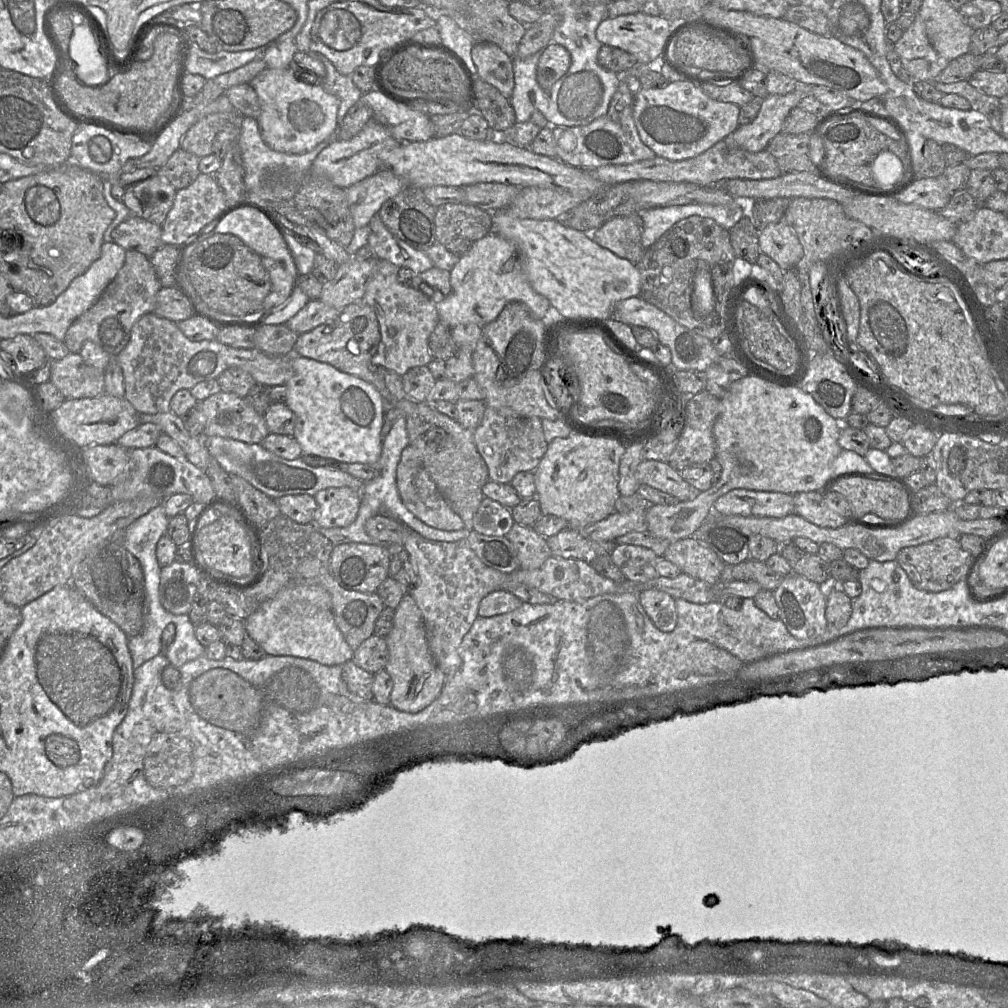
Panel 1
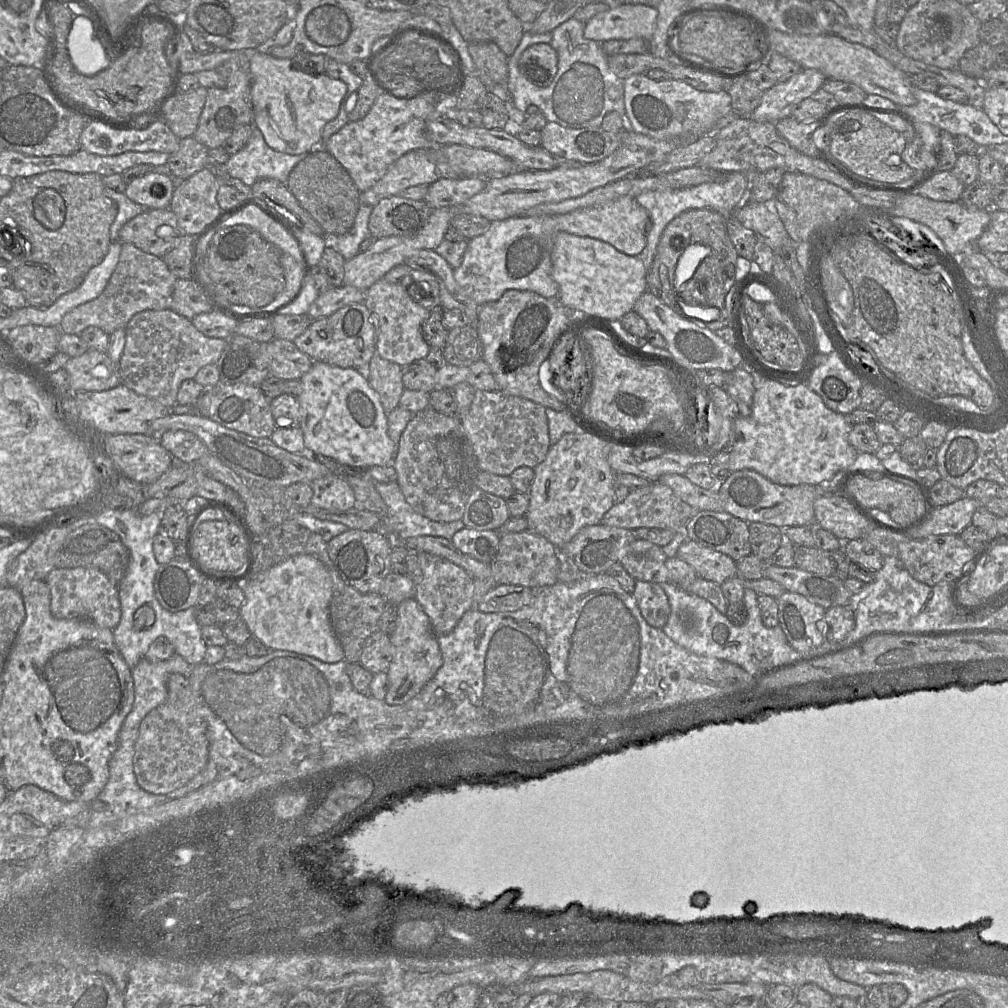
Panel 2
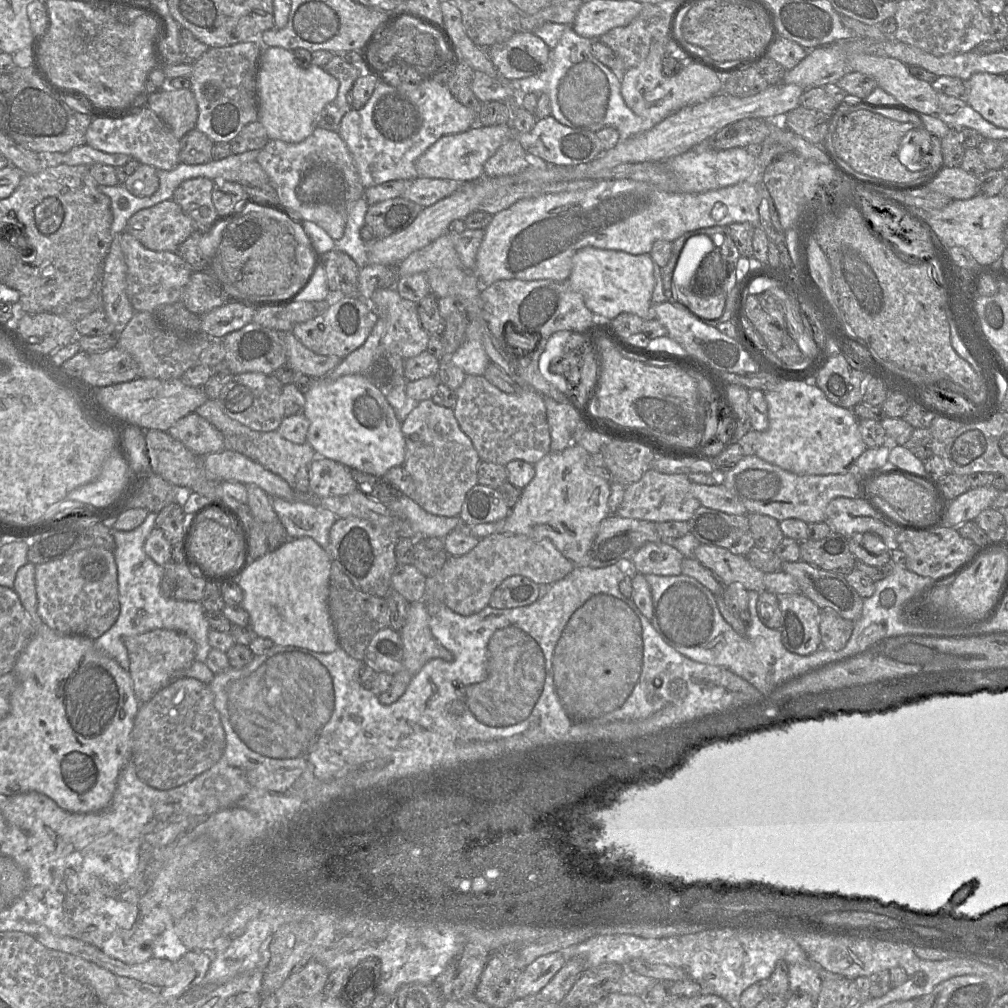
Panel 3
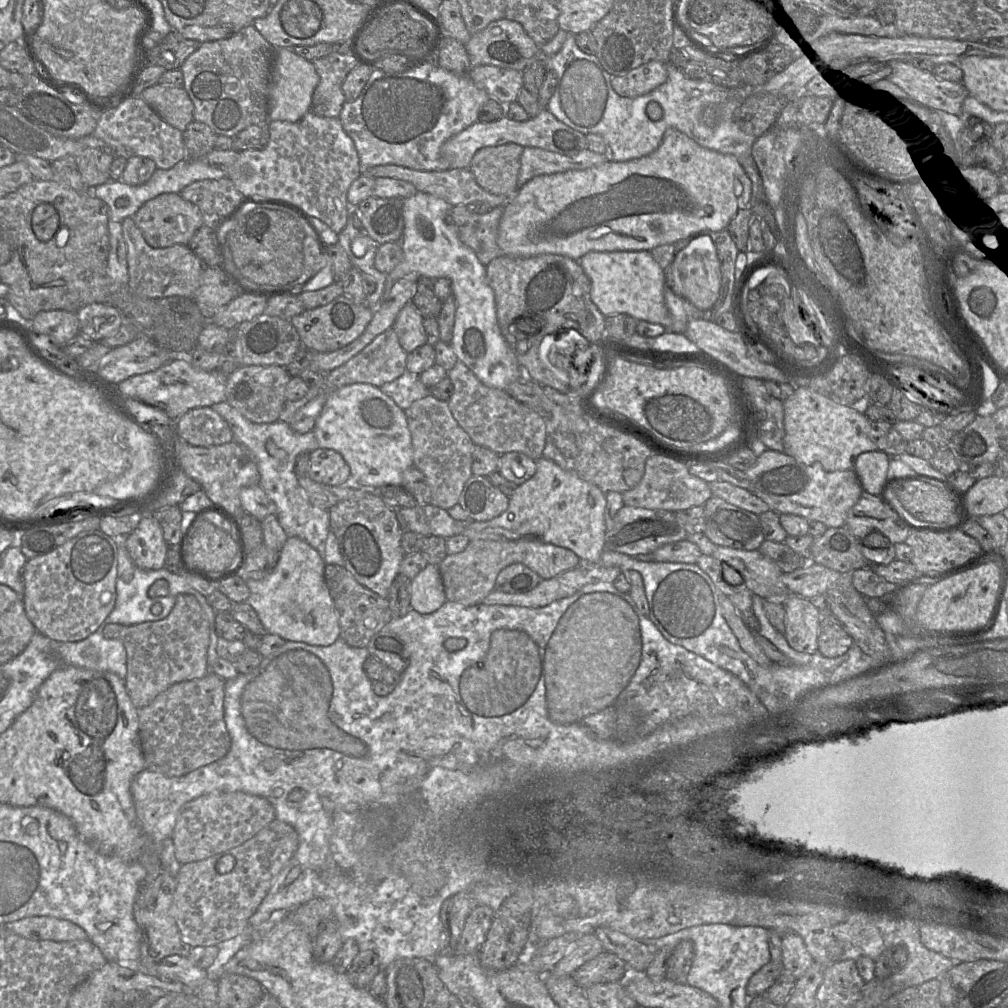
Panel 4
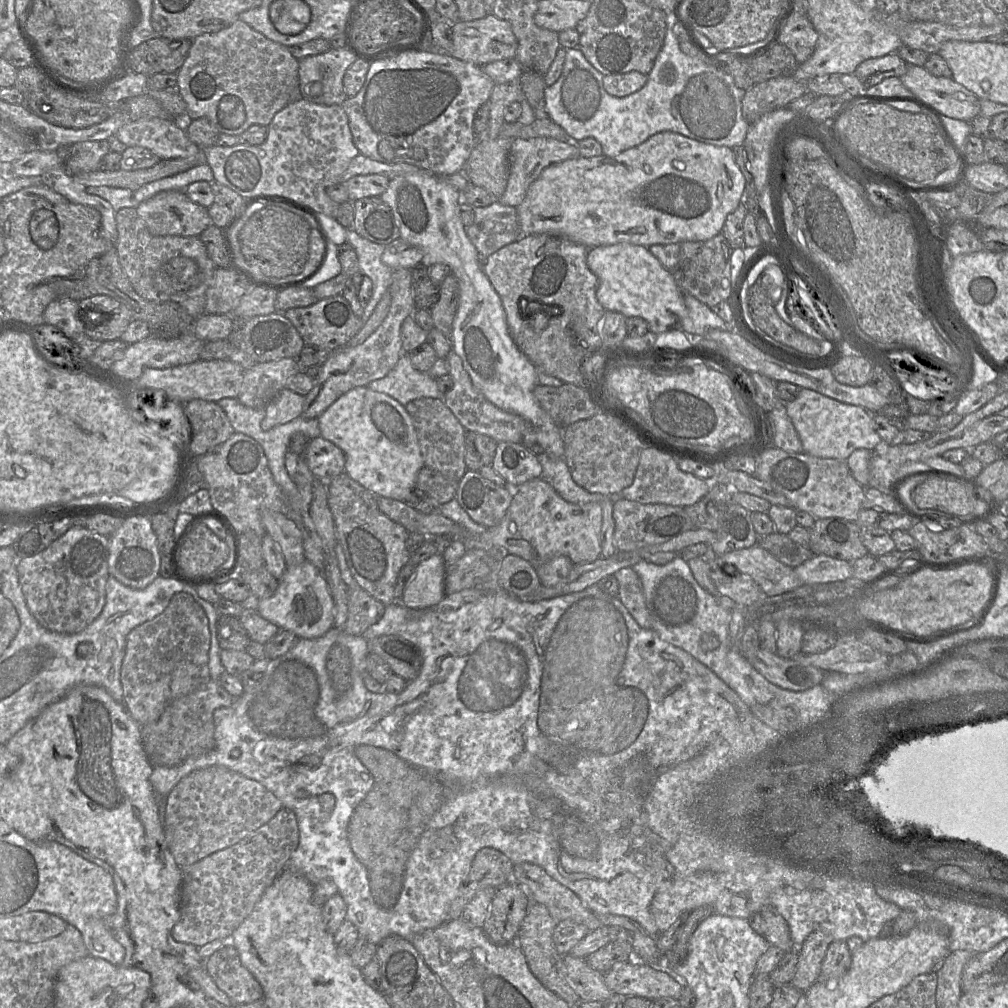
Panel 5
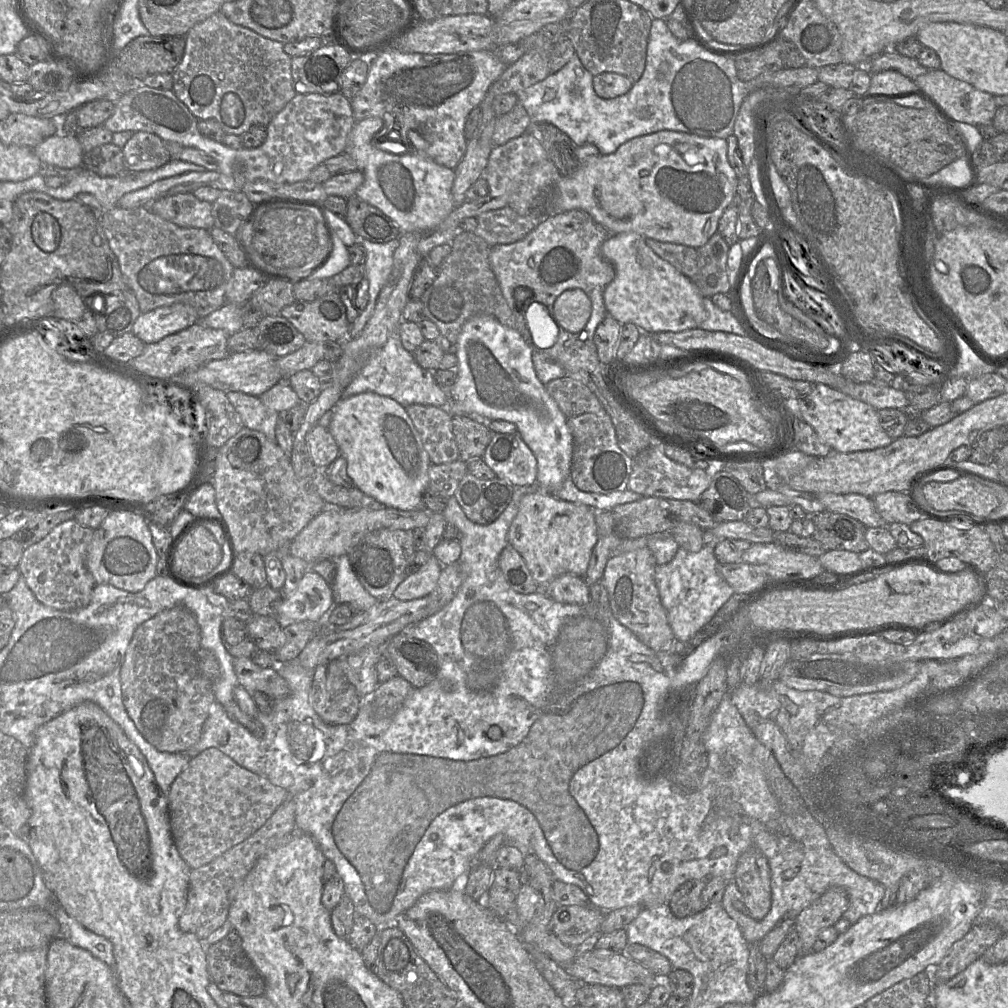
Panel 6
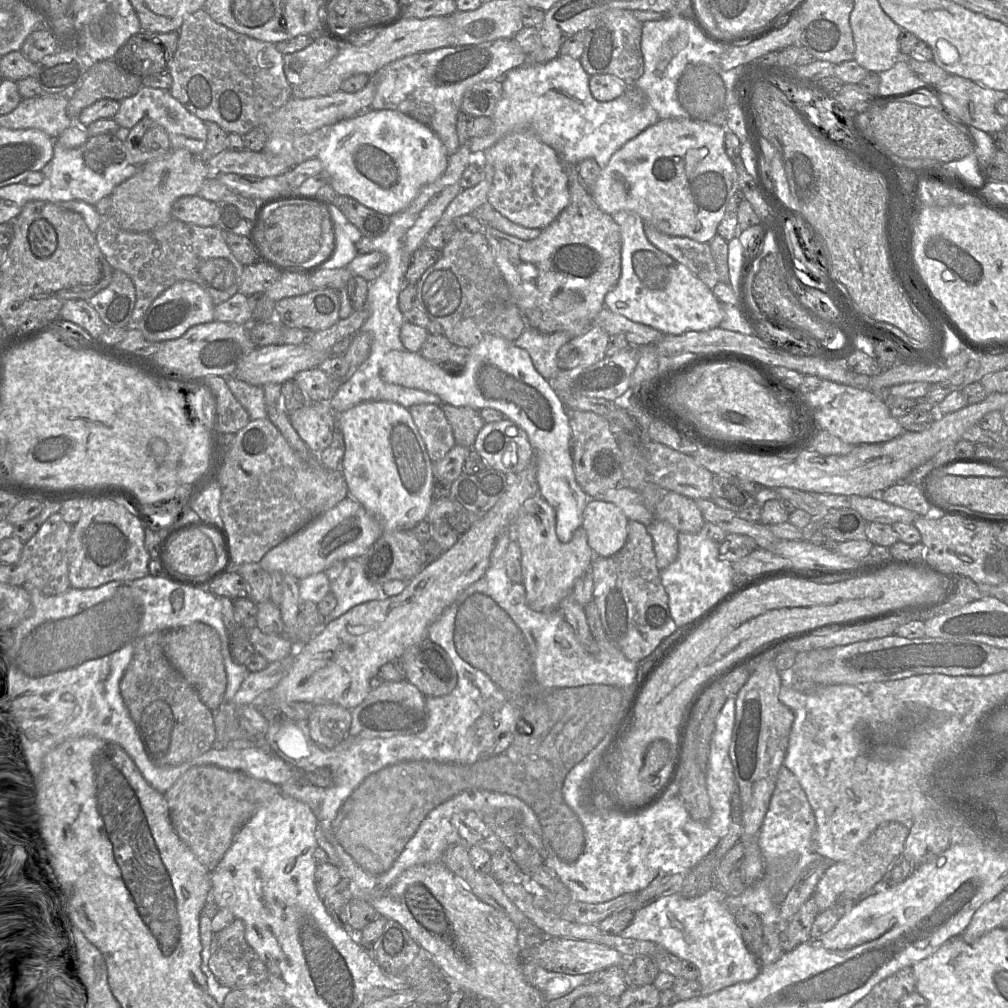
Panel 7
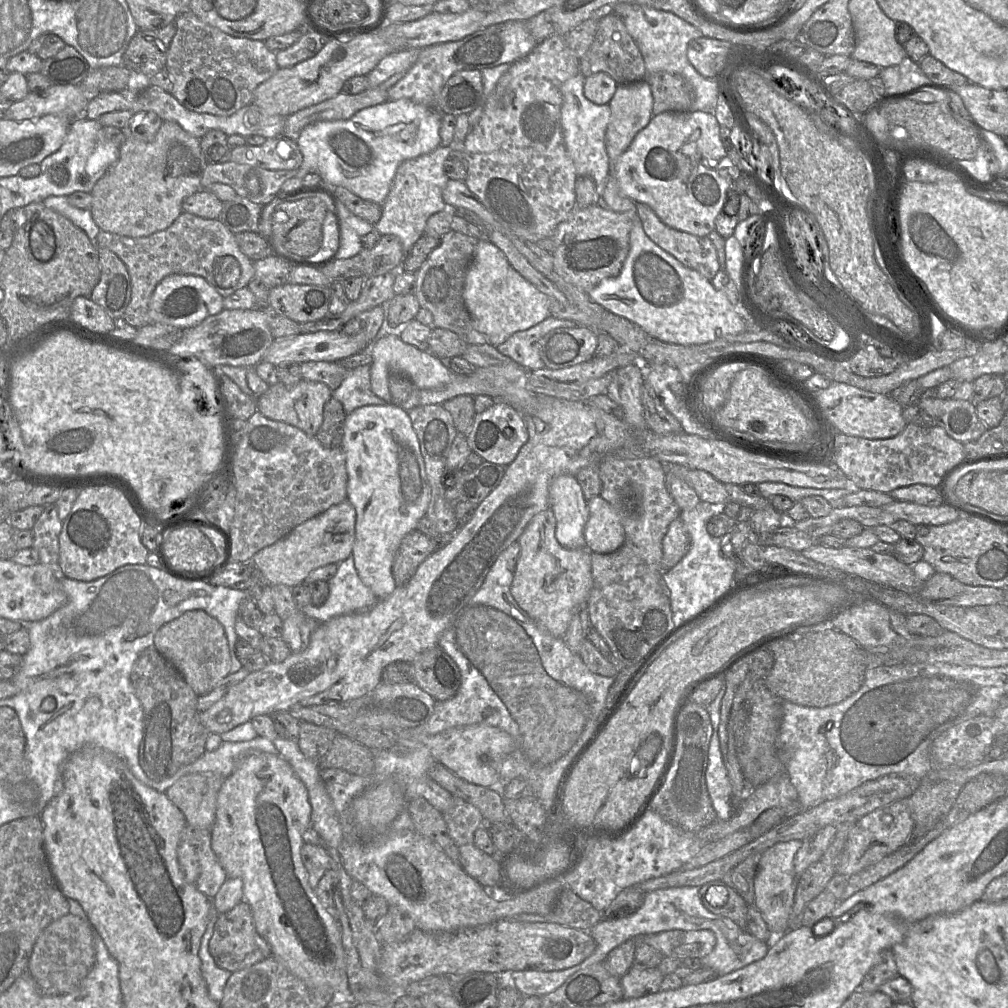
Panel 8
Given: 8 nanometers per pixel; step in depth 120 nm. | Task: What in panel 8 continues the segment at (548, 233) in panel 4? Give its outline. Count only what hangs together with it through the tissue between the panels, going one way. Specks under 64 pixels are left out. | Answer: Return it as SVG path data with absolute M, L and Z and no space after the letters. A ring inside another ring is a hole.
M669 111L653 115L616 165L619 188L626 197L650 206L669 227L695 236L708 236L715 230L716 217L726 202L732 180L737 180L741 174L741 169L726 154L715 115L703 111Z

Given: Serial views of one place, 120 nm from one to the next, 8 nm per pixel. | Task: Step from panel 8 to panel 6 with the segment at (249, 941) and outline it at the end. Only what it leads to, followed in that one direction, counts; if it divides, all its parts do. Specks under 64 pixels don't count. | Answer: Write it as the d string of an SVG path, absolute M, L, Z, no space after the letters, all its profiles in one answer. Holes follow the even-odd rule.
M234 930L210 946L207 969L211 980L222 991L243 997L265 994L265 981L246 955L241 938Z

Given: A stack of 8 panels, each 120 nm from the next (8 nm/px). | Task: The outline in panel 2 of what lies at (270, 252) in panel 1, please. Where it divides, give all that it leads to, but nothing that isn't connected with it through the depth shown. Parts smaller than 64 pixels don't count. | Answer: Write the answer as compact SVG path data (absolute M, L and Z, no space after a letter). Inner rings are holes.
M249 205L242 211L225 219L218 228L225 229L236 225L248 225L257 230L263 238L277 246L284 254L303 262L301 247L290 232L277 218L269 215L255 205Z

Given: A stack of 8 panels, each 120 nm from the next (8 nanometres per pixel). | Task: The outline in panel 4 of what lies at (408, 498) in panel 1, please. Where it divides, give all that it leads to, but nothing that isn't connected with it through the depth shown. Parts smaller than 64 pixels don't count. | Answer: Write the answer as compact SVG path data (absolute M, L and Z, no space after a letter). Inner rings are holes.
M428 395L414 401L405 411L413 447L413 466L425 476L431 491L431 505L448 510L458 504L465 483L473 475L475 444L454 419L446 401Z

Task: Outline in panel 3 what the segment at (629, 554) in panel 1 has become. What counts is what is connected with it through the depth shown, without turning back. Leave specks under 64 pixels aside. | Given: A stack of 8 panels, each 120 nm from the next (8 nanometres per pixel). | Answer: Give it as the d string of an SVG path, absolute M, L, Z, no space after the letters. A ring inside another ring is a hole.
M671 541L648 542L632 557L635 572L647 575L677 576L681 573L684 559L682 553L674 548Z

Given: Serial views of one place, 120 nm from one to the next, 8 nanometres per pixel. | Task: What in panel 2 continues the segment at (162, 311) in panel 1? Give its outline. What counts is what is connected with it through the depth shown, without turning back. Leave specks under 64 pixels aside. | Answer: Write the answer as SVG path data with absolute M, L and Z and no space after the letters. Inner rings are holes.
M191 278L176 281L170 298L170 309L189 320L212 311L206 292Z

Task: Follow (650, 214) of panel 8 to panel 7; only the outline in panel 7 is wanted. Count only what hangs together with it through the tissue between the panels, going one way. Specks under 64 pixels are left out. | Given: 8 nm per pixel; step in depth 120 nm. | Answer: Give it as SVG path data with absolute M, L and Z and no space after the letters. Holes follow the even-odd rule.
M644 223L644 233L655 247L688 267L710 289L720 282L709 243L670 236L648 223Z

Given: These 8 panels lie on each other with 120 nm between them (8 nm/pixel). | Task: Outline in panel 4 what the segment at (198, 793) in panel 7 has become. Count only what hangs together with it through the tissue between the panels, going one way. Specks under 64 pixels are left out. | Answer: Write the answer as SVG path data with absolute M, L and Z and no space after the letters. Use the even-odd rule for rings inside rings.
M213 792L199 796L181 808L172 841L181 864L201 861L242 845L276 819L272 804L245 792Z

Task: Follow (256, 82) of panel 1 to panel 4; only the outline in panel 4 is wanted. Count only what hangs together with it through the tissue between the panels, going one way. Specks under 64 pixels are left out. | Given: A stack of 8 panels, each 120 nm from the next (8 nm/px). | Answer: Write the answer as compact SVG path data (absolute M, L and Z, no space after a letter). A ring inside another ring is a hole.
M278 48L275 52L269 88L269 121L296 122L311 110L312 95L319 75L311 61L297 55L293 48Z

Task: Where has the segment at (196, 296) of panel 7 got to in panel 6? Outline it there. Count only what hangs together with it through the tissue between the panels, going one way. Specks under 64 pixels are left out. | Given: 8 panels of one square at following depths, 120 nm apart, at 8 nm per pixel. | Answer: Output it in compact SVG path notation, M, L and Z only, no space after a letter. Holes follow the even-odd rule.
M175 303L141 313L131 332L145 344L150 344L193 325L198 319L192 306Z

